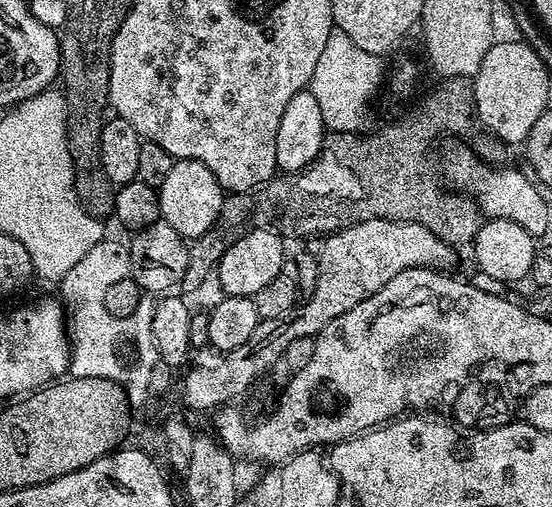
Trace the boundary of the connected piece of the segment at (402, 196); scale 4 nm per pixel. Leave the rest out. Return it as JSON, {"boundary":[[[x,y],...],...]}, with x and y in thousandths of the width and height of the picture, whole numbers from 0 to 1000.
{"boundary":[[[813,152],[793,164],[797,168],[754,215],[741,217],[725,239],[697,249],[688,262],[652,258],[587,268],[574,314],[556,333],[547,333],[542,341],[500,345],[487,351],[478,365],[467,365],[451,377],[411,381],[404,391],[400,424],[393,424],[386,448],[379,448],[371,464],[355,467],[344,477],[339,495],[342,519],[335,527],[330,576],[339,580],[364,568],[373,558],[375,544],[380,538],[384,544],[391,536],[400,503],[408,503],[408,495],[415,495],[415,487],[422,487],[429,471],[451,464],[451,456],[467,452],[496,452],[500,460],[525,471],[525,467],[571,467],[576,460],[598,464],[612,452],[668,432],[705,432],[763,440],[763,448],[777,448],[784,464],[812,475],[815,483],[851,485],[864,456],[875,446],[879,430],[855,389],[819,377],[806,363],[792,318],[788,325],[788,284],[815,262],[846,262],[853,252],[862,252],[864,239],[857,229],[861,162],[851,152]]]}

